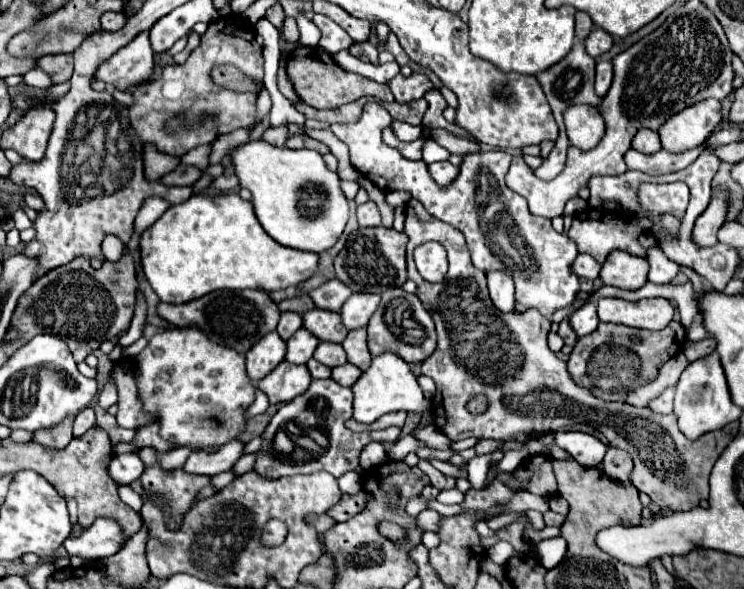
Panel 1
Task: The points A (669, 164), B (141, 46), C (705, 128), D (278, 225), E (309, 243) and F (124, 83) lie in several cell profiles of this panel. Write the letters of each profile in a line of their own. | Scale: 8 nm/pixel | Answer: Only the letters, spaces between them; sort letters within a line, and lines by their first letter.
A
B F
C
D E

